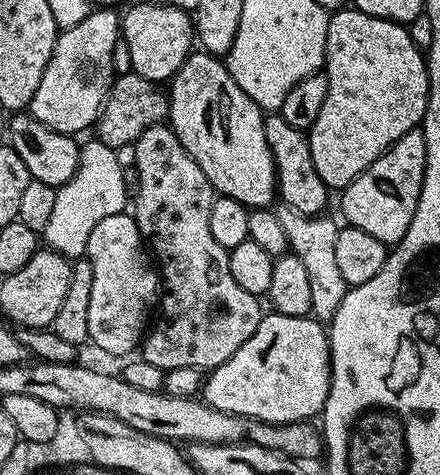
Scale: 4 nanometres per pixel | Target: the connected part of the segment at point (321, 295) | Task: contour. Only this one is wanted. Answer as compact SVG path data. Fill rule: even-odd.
M287 208L278 215L284 228L290 253L296 254L305 264L305 272L309 276L309 300L311 314L319 320L329 320L341 308L341 300L349 289L345 276L341 276L341 268L337 268L337 236L340 227L328 216L312 216L298 214L296 210Z

